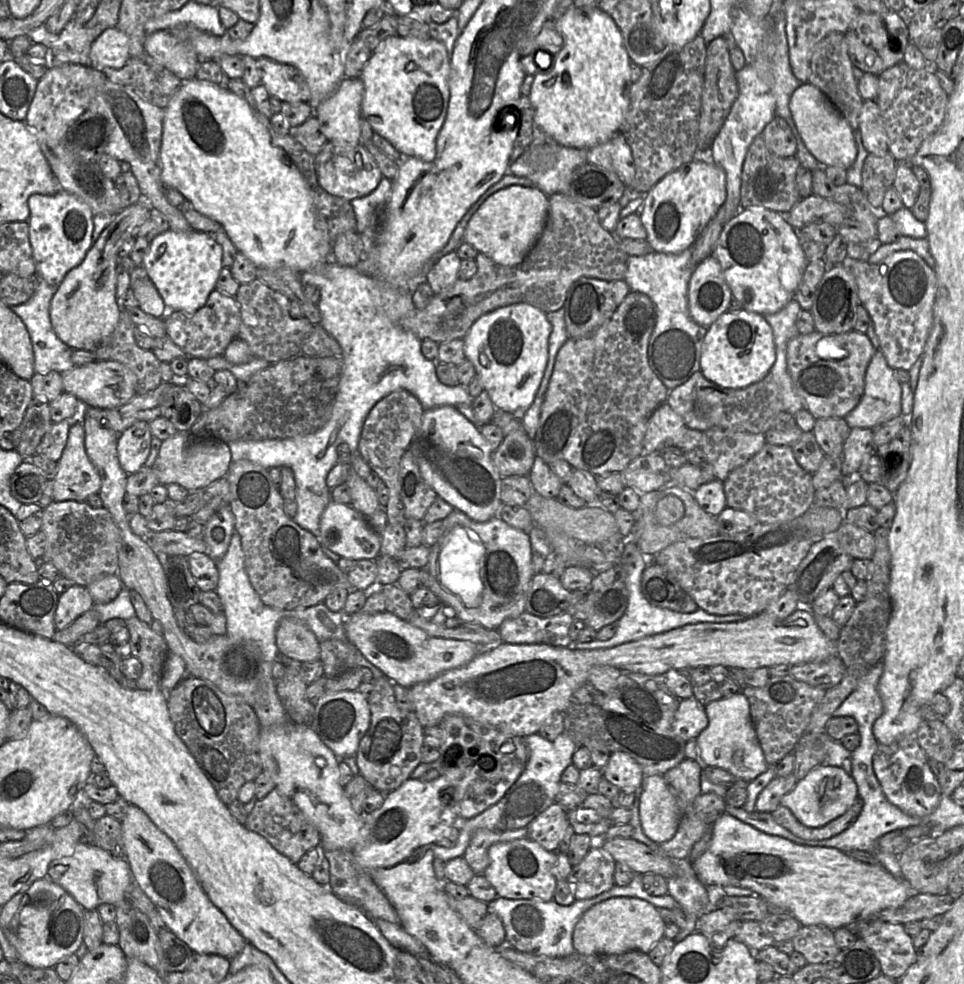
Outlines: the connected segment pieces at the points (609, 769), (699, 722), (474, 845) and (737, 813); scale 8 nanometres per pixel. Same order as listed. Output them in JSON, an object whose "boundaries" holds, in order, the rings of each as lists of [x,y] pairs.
{"boundaries":[[[[622,752],[610,754],[607,765],[602,769],[602,775],[620,791],[626,793],[639,791],[644,778],[641,766]]],[[[694,696],[680,700],[672,724],[673,731],[685,742],[696,739],[707,727],[708,717],[705,706]]],[[[527,827],[504,832],[480,829],[472,836],[463,858],[471,867],[475,875],[483,875],[485,869],[489,865],[488,850],[493,844],[498,842],[511,842],[525,838],[528,838]]],[[[726,805],[725,813],[766,834],[780,836],[799,845],[812,846],[811,843],[808,843],[808,840],[794,835],[789,830],[779,825],[774,820],[771,813],[758,811],[747,812],[742,807],[731,807],[729,805]]]]}

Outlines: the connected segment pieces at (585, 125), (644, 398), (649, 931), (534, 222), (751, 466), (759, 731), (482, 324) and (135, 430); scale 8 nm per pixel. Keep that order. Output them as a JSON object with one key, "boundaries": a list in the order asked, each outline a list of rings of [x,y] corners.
{"boundaries":[[[[571,5],[562,15],[554,18],[564,45],[550,68],[535,75],[528,96],[534,109],[534,124],[536,129],[563,147],[587,150],[607,142],[621,131],[630,103],[631,60],[617,24],[598,6],[578,8]]],[[[630,292],[616,311],[589,337],[569,338],[560,348],[540,410],[533,440],[535,455],[547,464],[565,460],[594,476],[621,472],[644,452],[643,440],[654,410],[667,401],[669,390],[649,366],[648,343],[656,323],[656,307],[649,296]]],[[[629,897],[610,898],[589,908],[576,923],[572,943],[581,955],[614,955],[632,950],[648,953],[664,937],[664,920],[652,904]]],[[[512,185],[497,191],[471,217],[465,229],[464,243],[470,244],[500,265],[512,267],[521,264],[544,231],[549,197],[534,185]]],[[[765,443],[744,465],[734,469],[723,483],[727,507],[745,511],[759,523],[793,520],[802,516],[815,501],[812,474],[797,463],[790,446]]],[[[791,676],[771,677],[763,687],[741,689],[749,701],[752,724],[768,766],[775,766],[785,755],[793,753],[826,690]]],[[[515,303],[481,316],[463,338],[466,359],[471,361],[496,409],[522,417],[532,404],[548,362],[549,338],[552,324],[547,313],[528,303]]],[[[139,421],[119,434],[117,456],[122,470],[131,475],[139,472],[150,452],[152,434],[149,423]]]]}

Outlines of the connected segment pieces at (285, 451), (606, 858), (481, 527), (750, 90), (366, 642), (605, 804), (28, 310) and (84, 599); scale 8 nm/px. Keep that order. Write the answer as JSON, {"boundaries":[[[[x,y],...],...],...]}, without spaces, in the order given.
{"boundaries":[[[[327,262],[316,272],[302,273],[302,283],[304,286],[314,285],[320,290],[320,300],[316,305],[321,315],[320,324],[337,340],[343,351],[343,368],[330,418],[318,431],[305,436],[263,441],[236,440],[228,442],[227,445],[230,448],[232,462],[249,460],[266,469],[283,466],[292,469],[296,483],[297,503],[297,513],[293,521],[319,539],[320,519],[331,501],[331,489],[326,484],[326,478],[339,462],[337,447],[346,443],[352,453],[358,453],[364,421],[377,402],[398,390],[406,390],[417,397],[424,410],[447,405],[457,407],[460,403],[471,405],[473,398],[462,385],[447,386],[441,383],[436,374],[436,360],[425,358],[421,350],[422,341],[415,334],[400,327],[400,319],[416,309],[412,301],[412,292],[393,288],[378,278],[359,272],[355,267],[341,266],[334,262]]],[[[594,844],[567,878],[575,900],[590,899],[610,890],[615,885],[615,864],[607,851]]],[[[454,510],[443,519],[443,523],[446,532],[455,526],[470,528],[479,536],[485,548],[480,570],[483,591],[478,603],[468,605],[459,596],[449,595],[449,601],[444,604],[450,606],[462,622],[478,624],[490,630],[498,630],[506,618],[516,618],[525,612],[527,592],[533,577],[533,551],[528,532],[514,528],[498,517],[477,522],[460,510]]],[[[746,64],[742,70],[736,72],[736,80],[738,84],[738,96],[711,145],[712,161],[725,172],[727,193],[725,202],[719,208],[717,214],[711,219],[713,250],[724,225],[736,216],[741,209],[741,176],[748,148],[755,137],[762,133],[764,127],[775,116],[776,99],[772,88],[767,84],[764,78],[760,76],[753,65]]],[[[390,612],[378,614],[355,613],[347,617],[347,639],[363,656],[380,669],[393,683],[410,688],[439,675],[467,665],[477,655],[492,650],[502,641],[477,644],[470,641],[445,639],[429,635]]],[[[589,794],[580,805],[568,812],[568,820],[575,834],[585,834],[597,841],[611,827],[613,808],[612,802],[605,796]]],[[[37,272],[34,274],[39,281],[38,290],[28,301],[12,306],[10,309],[22,320],[29,334],[34,357],[34,372],[41,375],[46,375],[51,371],[67,372],[74,367],[71,361],[73,349],[58,338],[51,325],[49,314],[50,302],[57,287],[49,285]]],[[[73,585],[58,595],[54,615],[56,630],[63,630],[95,605],[87,587]]]]}

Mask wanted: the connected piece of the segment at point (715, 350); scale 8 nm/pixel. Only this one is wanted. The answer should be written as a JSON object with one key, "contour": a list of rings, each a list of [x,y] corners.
{"contour":[[[742,308],[741,310],[735,313],[725,312],[721,314],[719,318],[707,328],[703,340],[701,356],[700,356],[700,371],[707,380],[714,382],[715,384],[723,388],[745,388],[763,379],[770,372],[775,362],[775,359],[776,359],[775,344],[774,344],[773,332],[770,325],[767,323],[764,316],[755,312],[747,311]]]}

